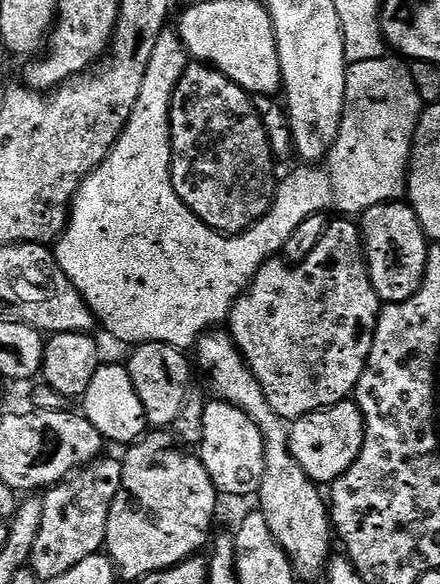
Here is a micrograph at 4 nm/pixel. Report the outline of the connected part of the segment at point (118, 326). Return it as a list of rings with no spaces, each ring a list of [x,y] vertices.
[[[167,28],[164,32],[160,32],[160,40],[156,40],[156,49],[152,52],[152,60],[148,60],[148,72],[144,72],[144,84],[140,84],[140,96],[136,96],[136,108],[132,108],[132,116],[126,127],[123,128],[122,135],[118,137],[118,143],[112,148],[110,155],[80,184],[70,207],[70,217],[66,224],[66,230],[53,247],[54,257],[58,259],[60,268],[66,273],[68,280],[72,280],[72,284],[78,289],[80,296],[84,296],[88,308],[94,314],[97,325],[103,326],[118,342],[130,342],[129,344],[163,342],[164,344],[172,344],[176,349],[183,352],[189,351],[189,346],[190,349],[197,347],[198,339],[203,334],[221,327],[229,319],[234,301],[250,287],[250,281],[258,275],[260,268],[268,259],[279,257],[285,251],[292,232],[296,232],[296,228],[300,228],[300,224],[304,224],[304,220],[308,220],[308,216],[326,214],[331,212],[330,210],[335,210],[338,213],[335,215],[338,216],[361,216],[366,213],[368,208],[372,208],[376,204],[401,199],[408,190],[410,151],[414,145],[414,130],[418,127],[418,119],[424,109],[424,103],[412,84],[409,65],[405,61],[397,61],[393,62],[390,56],[383,56],[376,60],[355,62],[347,69],[346,107],[342,117],[340,136],[333,148],[330,149],[330,155],[326,157],[325,163],[315,165],[313,168],[302,168],[306,170],[294,170],[283,182],[281,179],[276,190],[274,203],[270,205],[270,211],[250,230],[246,230],[237,236],[231,236],[208,228],[208,224],[200,221],[180,200],[180,196],[176,196],[174,191],[174,185],[170,179],[170,105],[172,104],[172,96],[176,92],[176,84],[180,84],[180,76],[184,76],[186,71],[188,55],[186,45],[182,43],[182,37],[179,36],[177,29]]]

